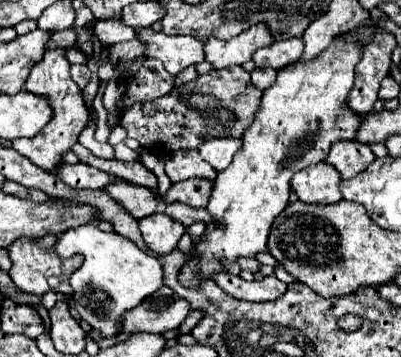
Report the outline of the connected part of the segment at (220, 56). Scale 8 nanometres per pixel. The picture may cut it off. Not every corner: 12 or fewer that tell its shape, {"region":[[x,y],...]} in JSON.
{"region":[[256,23],[228,41],[210,37],[206,61],[214,69],[242,65],[274,43]]}

